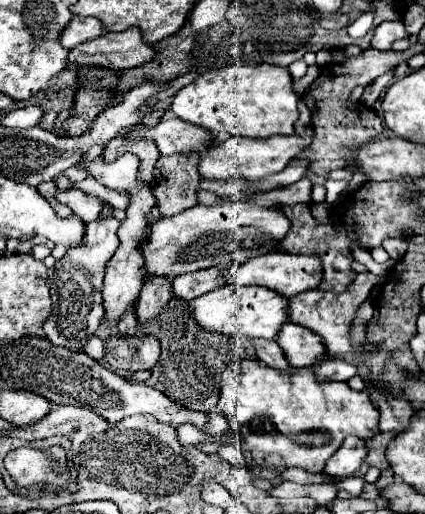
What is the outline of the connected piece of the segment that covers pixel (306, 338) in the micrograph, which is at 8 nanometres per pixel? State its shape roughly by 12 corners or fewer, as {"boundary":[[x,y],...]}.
{"boundary":[[295,323],[277,343],[291,367],[333,359],[317,333]]}

